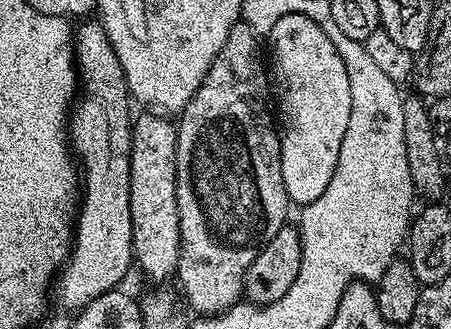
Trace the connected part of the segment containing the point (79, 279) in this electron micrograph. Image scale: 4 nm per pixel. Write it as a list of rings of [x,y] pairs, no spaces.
[[[87,19],[80,25],[83,26],[73,33],[73,60],[81,78],[83,98],[74,102],[69,113],[69,145],[81,166],[83,202],[79,205],[79,222],[73,225],[73,244],[61,269],[63,278],[58,278],[57,287],[59,283],[61,292],[71,293],[78,303],[86,303],[122,286],[119,284],[127,268],[133,265],[129,215],[133,112],[127,106],[129,94],[123,68],[102,24]]]

